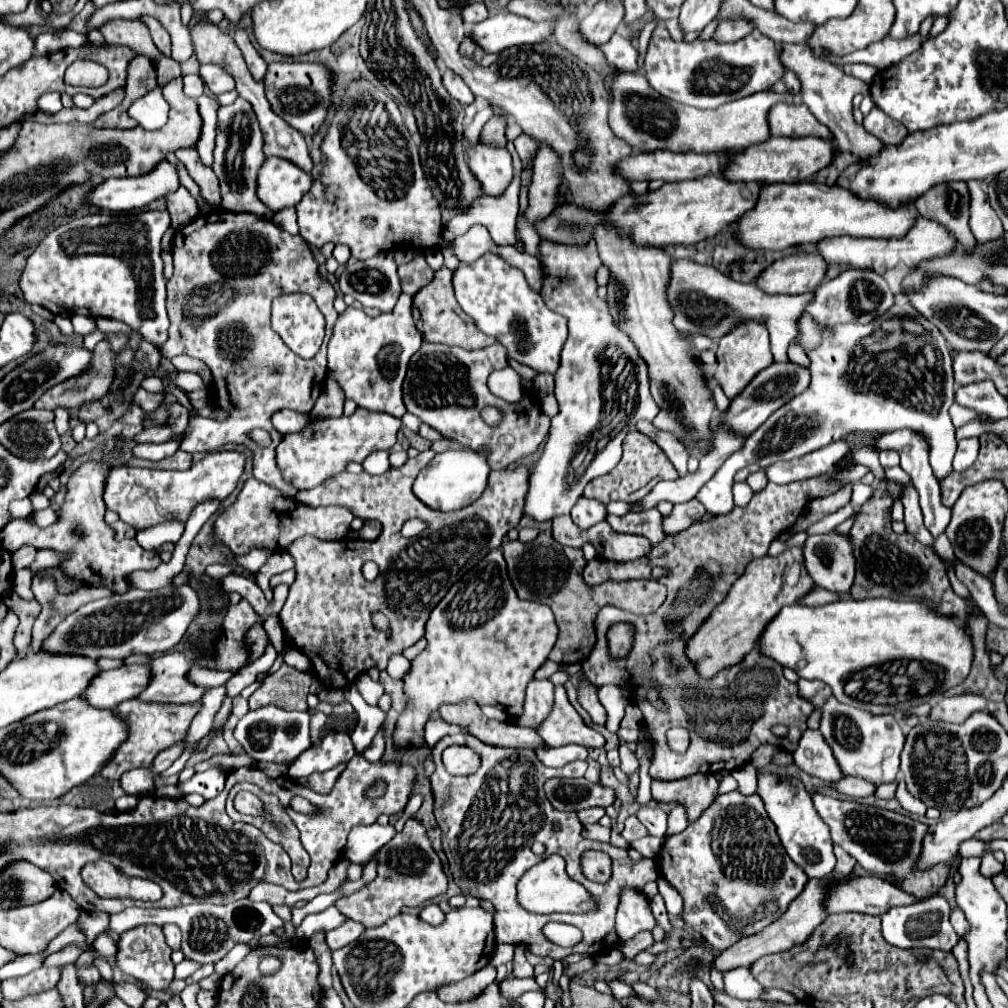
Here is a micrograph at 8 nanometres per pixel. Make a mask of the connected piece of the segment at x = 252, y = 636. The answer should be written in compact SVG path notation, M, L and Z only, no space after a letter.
M253 625L253 627L249 627L249 631L245 633L243 643L245 643L247 649L249 649L249 661L247 661L247 665L251 665L251 663L253 663L255 659L259 659L259 657L263 655L263 651L267 649L267 645L269 645L269 635L267 635L267 631L265 631L261 625Z

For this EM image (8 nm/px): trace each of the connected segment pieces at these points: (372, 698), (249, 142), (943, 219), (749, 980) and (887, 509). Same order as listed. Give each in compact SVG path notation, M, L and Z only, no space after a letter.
M363 673L363 675L359 675L355 685L357 685L357 689L359 689L359 693L361 693L361 697L365 699L367 705L377 705L377 697L383 695L383 685L381 683L371 681L371 677L367 673Z
M237 99L231 105L219 109L219 123L217 123L217 139L215 139L215 161L213 171L221 183L221 205L229 211L247 211L261 219L271 219L273 211L265 207L255 197L257 187L257 171L265 161L263 155L263 137L259 123L255 119L255 111L251 111L251 103L245 99Z
M945 183L929 189L915 201L919 215L925 219L935 219L945 225L965 251L977 247L975 237L969 229L969 191L967 183Z
M743 967L725 971L723 981L725 981L725 991L727 993L731 993L731 995L739 993L737 997L747 999L747 1001L753 1001L753 999L761 997L763 989L765 989L761 983L755 981L751 969L743 969Z
M893 481L879 483L869 503L865 503L851 527L853 553L857 559L857 577L851 587L853 599L889 597L889 599L925 599L927 605L939 605L945 601L945 615L955 617L959 623L967 623L969 605L957 597L951 589L947 567L935 555L933 549L923 547L913 535L897 535L891 529L891 505L899 495L899 487Z

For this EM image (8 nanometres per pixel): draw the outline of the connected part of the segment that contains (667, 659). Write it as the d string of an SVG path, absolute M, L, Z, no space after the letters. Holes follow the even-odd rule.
M829 475L795 481L791 485L769 483L763 491L753 495L745 509L735 507L729 515L719 515L707 523L697 523L677 535L669 535L663 543L651 549L651 555L635 563L615 563L599 557L587 561L583 571L587 585L599 585L607 579L651 579L653 567L665 567L669 571L669 575L659 577L669 593L665 603L655 613L633 615L611 605L599 611L595 619L595 649L581 663L585 677L593 685L601 687L607 683L627 683L633 689L631 699L641 707L645 715L645 725L649 727L653 737L653 763L677 765L681 763L681 759L693 759L693 767L649 767L651 779L675 781L691 777L695 773L733 771L747 763L751 753L761 743L773 743L789 753L793 753L799 745L799 739L807 729L807 717L811 715L813 707L807 701L799 699L797 685L789 683L783 677L783 667L779 667L779 663L759 655L757 651L751 651L739 665L733 665L727 671L721 671L713 679L705 681L695 673L695 665L683 655L683 645L685 639L691 637L695 629L709 617L709 613L725 599L729 587L737 577L743 575L749 561L765 557L769 543L797 521L797 517L811 499L831 495L839 489L839 485L827 485L827 477ZM619 621L631 623L635 627L635 635L629 655L613 659L609 653L607 631ZM651 683L657 685L659 695L667 703L667 713L659 713L653 705L647 703L645 693ZM773 725L785 725L789 733L785 737L775 737L771 733ZM671 727L685 727L689 731L691 743L687 753L679 755L669 749L665 733Z

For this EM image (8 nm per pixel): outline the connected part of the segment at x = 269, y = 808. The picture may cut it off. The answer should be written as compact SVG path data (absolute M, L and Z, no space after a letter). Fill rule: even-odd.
M237 783L229 791L229 797L227 797L227 815L231 815L231 819L235 819L235 821L247 821L247 823L255 825L257 829L261 829L267 839L271 839L273 843L279 843L289 853L289 857L293 861L293 877L297 881L303 881L307 877L307 869L309 869L309 863L311 863L309 853L301 845L299 831L297 831L295 823L289 819L289 815L285 813L283 805L279 803L279 799L275 795L267 795L251 783ZM241 789L247 789L261 799L265 815L251 817L251 815L241 815L233 809L233 795Z

